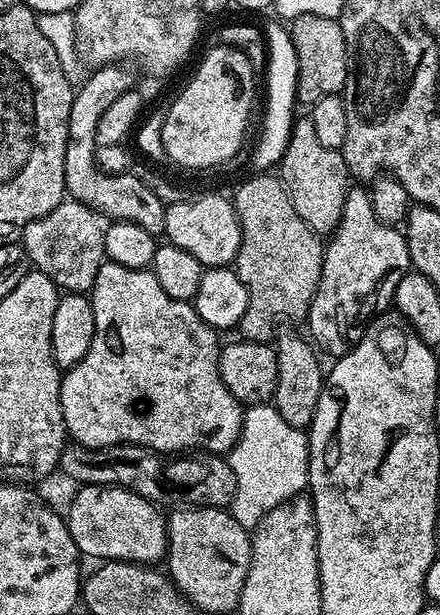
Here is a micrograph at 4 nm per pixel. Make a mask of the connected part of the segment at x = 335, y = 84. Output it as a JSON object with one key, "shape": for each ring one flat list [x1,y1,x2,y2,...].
{"shape":[[297,16,290,19,289,31,297,54,296,99,309,108,317,100,325,100,325,96,342,95,347,83,347,49,338,18]]}

